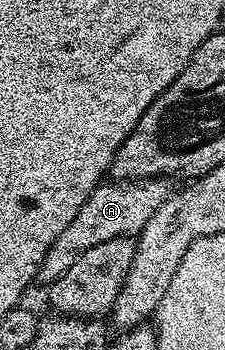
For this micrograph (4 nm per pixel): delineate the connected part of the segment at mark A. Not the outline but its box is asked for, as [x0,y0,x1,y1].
[38,177,172,285]

